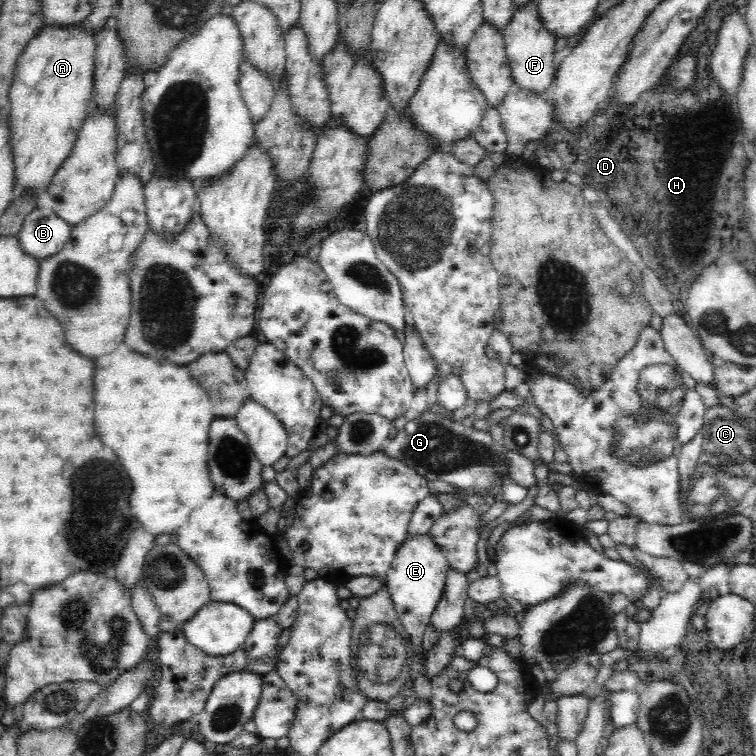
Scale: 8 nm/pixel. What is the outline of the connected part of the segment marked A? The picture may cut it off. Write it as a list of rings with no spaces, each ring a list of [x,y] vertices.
[[[82,23],[69,27],[45,25],[19,56],[9,92],[7,120],[16,184],[20,182],[24,190],[34,190],[50,182],[70,154],[77,132],[90,113],[95,36],[84,31]]]

